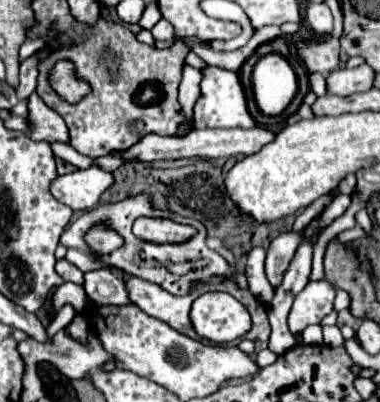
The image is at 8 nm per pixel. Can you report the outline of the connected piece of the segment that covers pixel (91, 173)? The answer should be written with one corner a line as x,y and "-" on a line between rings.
98,167
78,169
58,175
50,185
50,193
70,209
86,211
98,203
100,195
112,185
112,181
112,173
106,173

